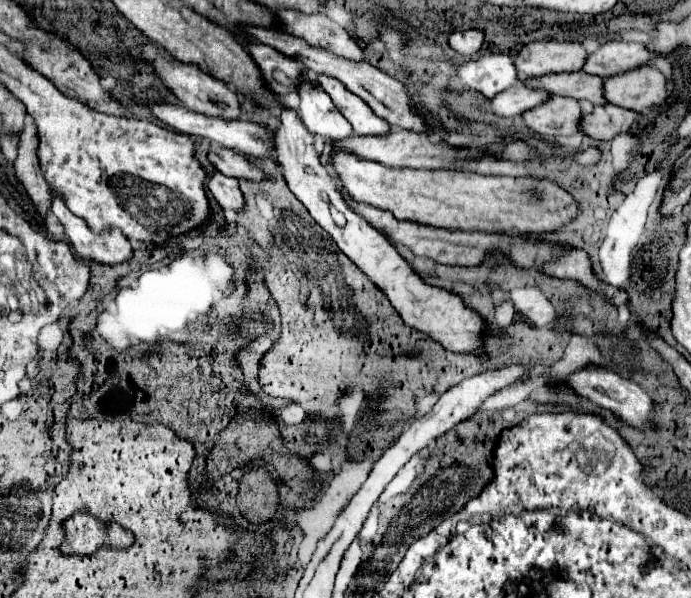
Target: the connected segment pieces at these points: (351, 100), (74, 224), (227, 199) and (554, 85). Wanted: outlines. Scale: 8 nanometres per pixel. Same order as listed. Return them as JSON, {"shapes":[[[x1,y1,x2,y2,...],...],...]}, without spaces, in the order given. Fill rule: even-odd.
{"shapes":[[[318,75,316,77,318,85,330,95,338,111,348,119,352,125,354,133,358,135,386,135,390,133,390,125,382,121,370,107,354,93,350,93,338,79,328,77,328,75]],[[52,195,52,209,50,209,64,227,72,247,84,259,92,259,104,265,116,265,132,257,132,247,128,239,116,229,108,227,106,231,94,233,88,223,76,217,64,203,62,195]],[[216,171,208,179,208,191,214,195,214,199,220,203,222,209,238,211,244,207,242,191,238,187,238,179,234,179,234,177,226,177,226,175]],[[572,71,572,73,556,73,556,75,544,75,538,79,526,79,526,87,530,89,542,89,550,95,562,95,572,99,588,99,594,105,606,103,602,97,602,79,588,75,584,71]]]}

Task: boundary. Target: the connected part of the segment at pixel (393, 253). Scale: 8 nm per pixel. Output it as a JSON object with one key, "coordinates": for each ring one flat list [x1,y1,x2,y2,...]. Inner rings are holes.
{"coordinates":[[282,107,280,113,280,125,274,129,274,163,282,167,282,175,286,179,288,189,296,195,296,199,308,209,308,213,314,217,314,221,330,233,338,249,364,273,368,279,384,291,396,313,402,317,402,321,418,329,438,343,442,343,446,349,456,353,480,353,482,349,482,331,486,329,484,319,464,307,462,299,446,289,430,287,426,285,402,259,402,255,394,249,394,245,386,239,384,233,374,229,364,217,360,217,356,211,352,211,346,205,346,199,336,183,334,177,330,177,328,169,322,167,318,153,314,149,314,135,306,129,306,125,300,121,298,111,290,107]]}

